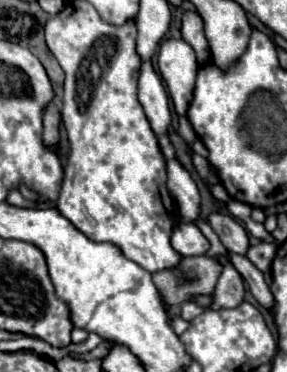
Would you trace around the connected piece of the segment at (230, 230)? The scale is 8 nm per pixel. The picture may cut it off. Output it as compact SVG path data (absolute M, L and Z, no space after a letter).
M220 210L210 212L208 222L212 226L212 230L218 234L220 242L236 254L246 254L248 248L248 234L244 230L244 226L230 214L224 214Z

